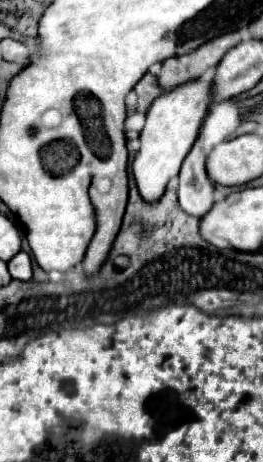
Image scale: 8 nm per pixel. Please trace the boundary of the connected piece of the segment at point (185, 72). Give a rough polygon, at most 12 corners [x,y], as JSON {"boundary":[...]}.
{"boundary":[[241,30],[167,58],[157,76],[169,92],[201,78],[243,40]]}

